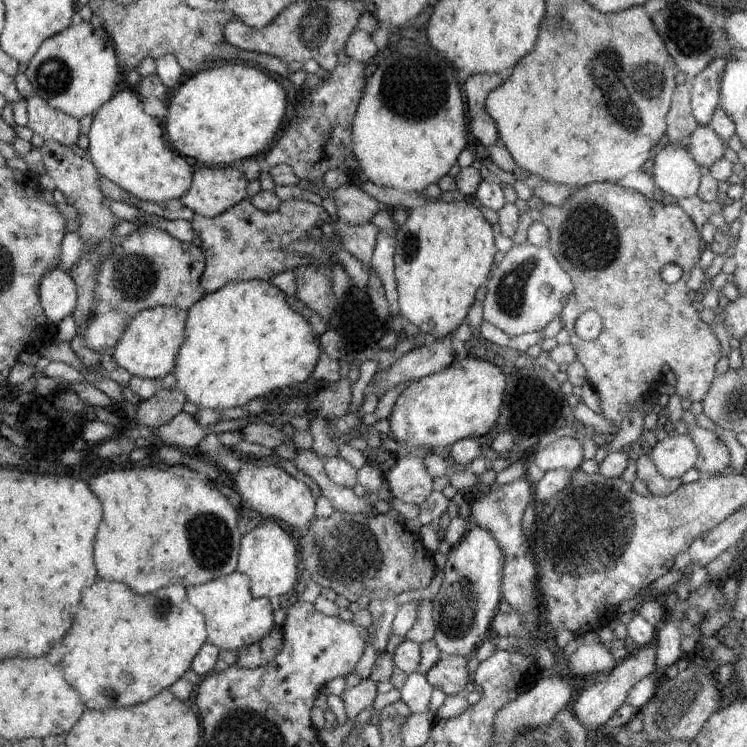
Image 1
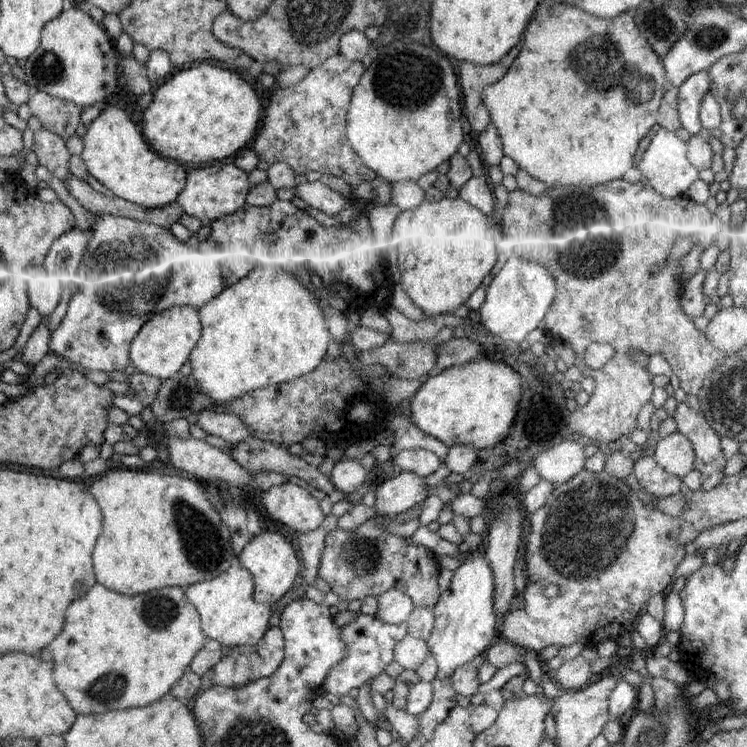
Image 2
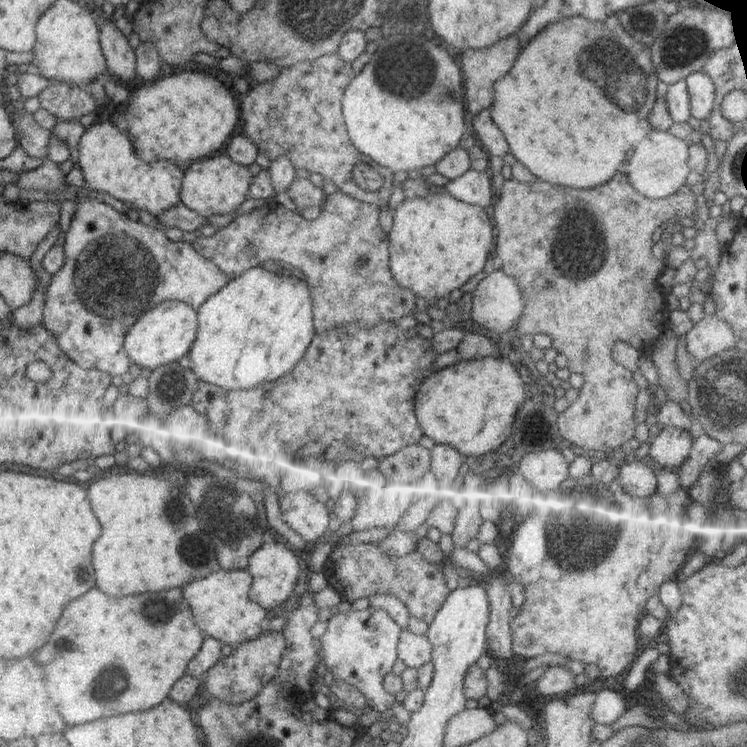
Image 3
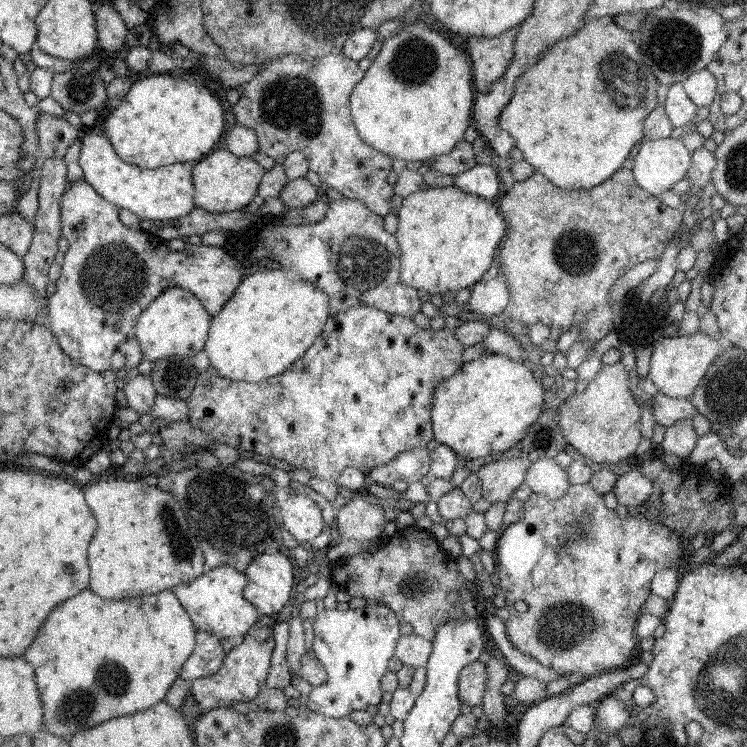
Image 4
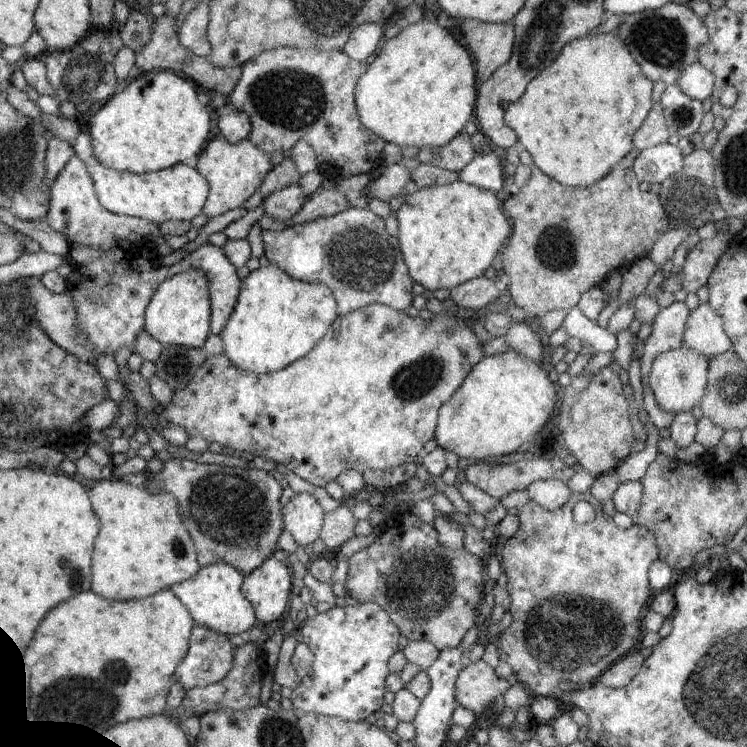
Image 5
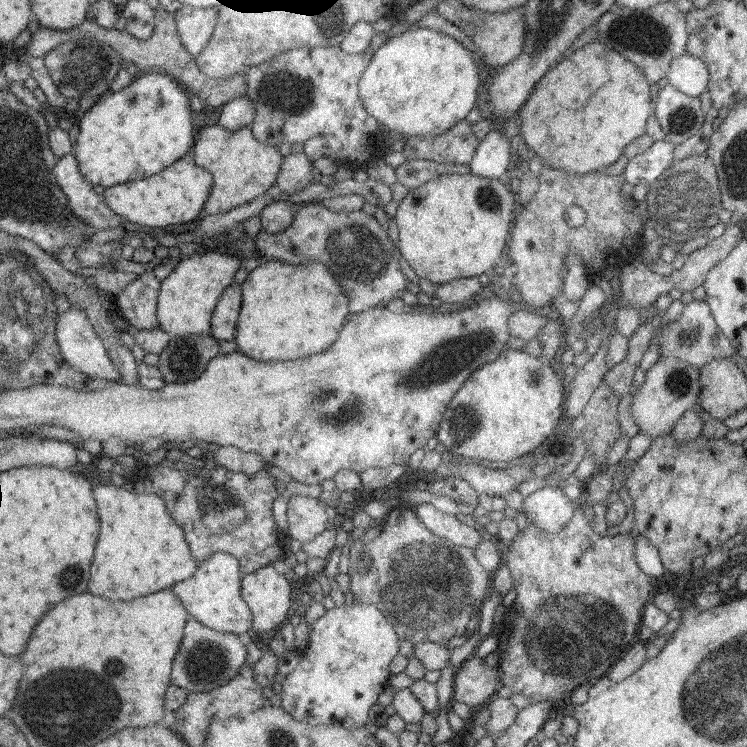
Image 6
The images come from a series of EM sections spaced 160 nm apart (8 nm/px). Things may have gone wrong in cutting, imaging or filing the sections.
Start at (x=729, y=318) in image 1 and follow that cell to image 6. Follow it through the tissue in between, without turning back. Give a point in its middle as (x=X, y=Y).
(x=671, y=387)

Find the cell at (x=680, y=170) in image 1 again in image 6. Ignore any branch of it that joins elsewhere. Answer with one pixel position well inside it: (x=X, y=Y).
(x=645, y=169)

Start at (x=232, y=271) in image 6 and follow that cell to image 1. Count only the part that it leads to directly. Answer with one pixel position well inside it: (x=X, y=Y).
(x=151, y=344)

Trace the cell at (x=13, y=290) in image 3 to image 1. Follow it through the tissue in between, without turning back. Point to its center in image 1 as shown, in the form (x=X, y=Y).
(x=59, y=292)

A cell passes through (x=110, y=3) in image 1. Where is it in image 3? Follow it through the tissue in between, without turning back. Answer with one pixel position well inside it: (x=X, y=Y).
(x=170, y=16)

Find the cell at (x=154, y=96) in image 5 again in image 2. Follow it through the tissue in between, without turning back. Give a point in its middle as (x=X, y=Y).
(x=203, y=115)

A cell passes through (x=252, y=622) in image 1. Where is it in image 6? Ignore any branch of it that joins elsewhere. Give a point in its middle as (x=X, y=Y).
(x=214, y=594)

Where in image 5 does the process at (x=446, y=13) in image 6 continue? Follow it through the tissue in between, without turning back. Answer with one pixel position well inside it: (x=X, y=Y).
(x=493, y=44)

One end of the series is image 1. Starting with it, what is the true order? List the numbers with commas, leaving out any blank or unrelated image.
1, 2, 3, 4, 5, 6

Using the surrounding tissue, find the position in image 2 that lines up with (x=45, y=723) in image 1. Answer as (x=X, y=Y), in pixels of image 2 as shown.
(x=49, y=723)

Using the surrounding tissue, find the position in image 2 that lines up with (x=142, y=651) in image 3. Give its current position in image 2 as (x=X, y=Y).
(x=141, y=650)

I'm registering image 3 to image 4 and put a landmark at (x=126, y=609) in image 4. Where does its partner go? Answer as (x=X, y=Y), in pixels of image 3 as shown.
(x=131, y=610)

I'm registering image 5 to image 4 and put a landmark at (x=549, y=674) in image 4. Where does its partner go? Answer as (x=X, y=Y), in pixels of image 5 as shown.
(x=549, y=674)

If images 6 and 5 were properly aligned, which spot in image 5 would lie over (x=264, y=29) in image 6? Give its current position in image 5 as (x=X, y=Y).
(x=264, y=29)

